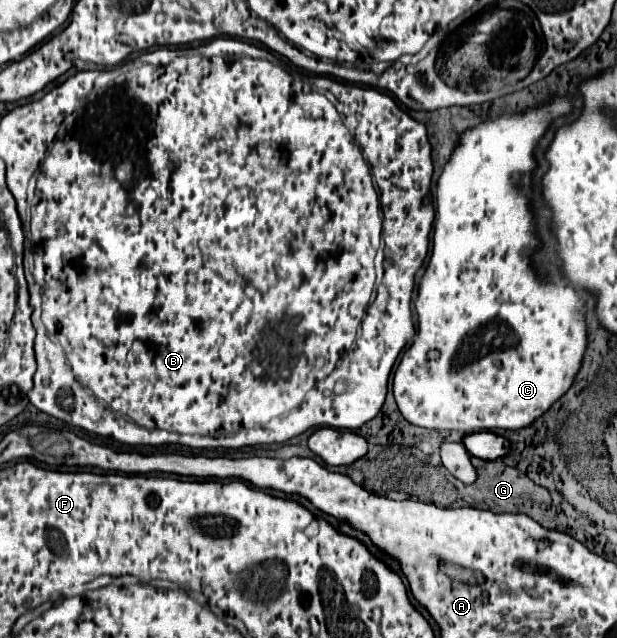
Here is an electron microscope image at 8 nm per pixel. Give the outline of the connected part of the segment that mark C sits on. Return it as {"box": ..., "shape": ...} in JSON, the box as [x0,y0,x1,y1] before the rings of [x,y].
{"box":[393,98,587,432],"shape":[[[565,98],[553,100],[549,106],[539,106],[533,110],[533,114],[513,114],[509,118],[497,118],[493,122],[485,122],[485,126],[477,126],[477,130],[467,130],[461,136],[461,146],[453,152],[453,158],[445,166],[439,182],[437,182],[437,194],[435,194],[435,234],[433,234],[433,254],[429,260],[429,266],[419,282],[419,296],[415,302],[417,312],[417,334],[411,344],[411,348],[403,354],[403,360],[399,362],[393,378],[393,394],[397,400],[397,406],[403,414],[403,418],[415,426],[431,428],[431,430],[457,430],[457,432],[479,432],[479,430],[517,430],[521,426],[529,426],[533,418],[539,418],[561,394],[565,394],[565,388],[571,386],[585,346],[587,346],[587,330],[585,330],[585,316],[581,310],[581,300],[573,292],[573,288],[565,282],[561,282],[561,288],[553,288],[555,284],[543,284],[529,268],[529,260],[525,260],[523,250],[529,248],[527,230],[531,226],[529,206],[527,206],[527,190],[529,182],[527,176],[535,168],[533,160],[533,148],[537,140],[545,134],[547,124],[555,116],[563,116],[571,112],[571,102]]]}

